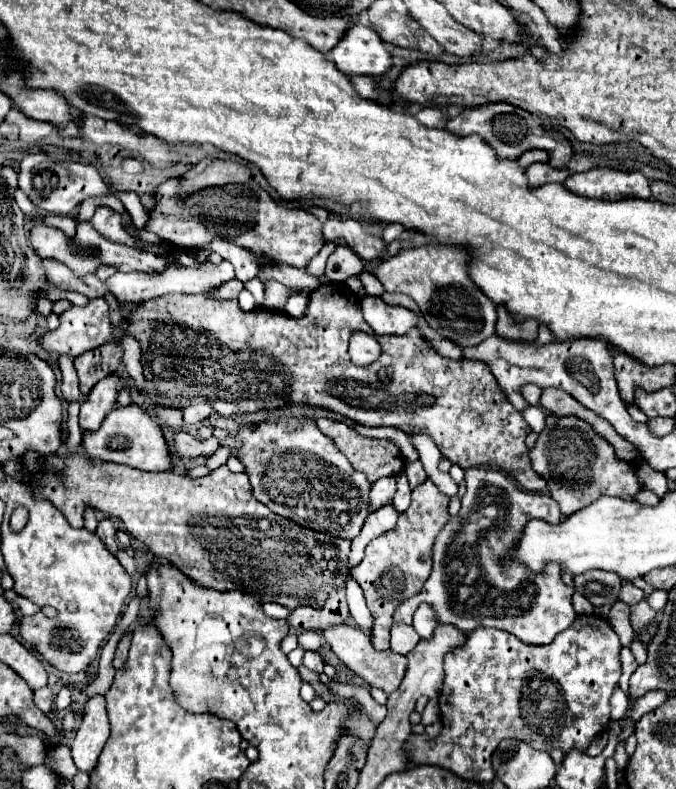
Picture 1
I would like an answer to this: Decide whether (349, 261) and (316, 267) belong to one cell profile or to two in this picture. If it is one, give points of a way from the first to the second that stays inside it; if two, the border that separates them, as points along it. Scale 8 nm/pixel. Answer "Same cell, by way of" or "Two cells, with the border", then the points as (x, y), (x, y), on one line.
Two cells, with the border (325, 275), (327, 260), (329, 260), (329, 256), (332, 254), (332, 251), (334, 251), (334, 249), (336, 248), (337, 242)

